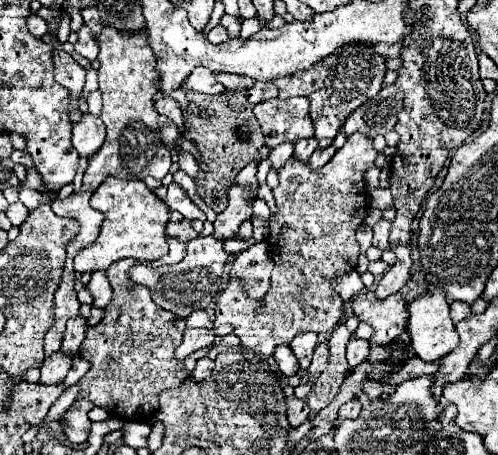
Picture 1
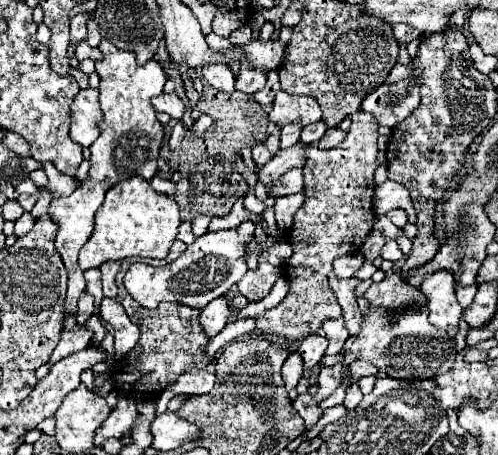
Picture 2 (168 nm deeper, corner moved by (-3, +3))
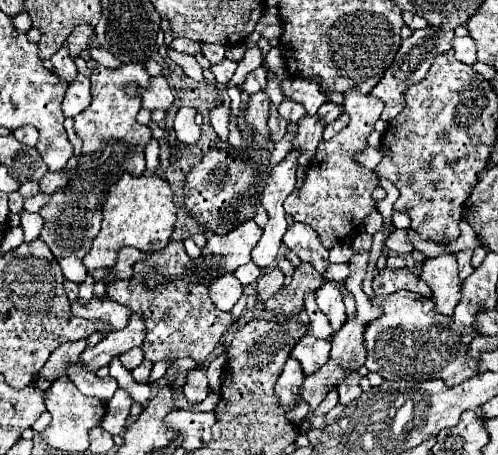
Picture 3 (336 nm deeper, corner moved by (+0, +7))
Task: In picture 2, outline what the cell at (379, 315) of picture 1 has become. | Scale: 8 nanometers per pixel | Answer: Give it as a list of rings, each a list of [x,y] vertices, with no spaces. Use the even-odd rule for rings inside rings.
[[[388,273],[384,281],[372,283],[372,287],[364,293],[368,303],[384,307],[384,309],[406,309],[408,305],[426,305],[426,297],[420,289],[408,285],[400,275]]]

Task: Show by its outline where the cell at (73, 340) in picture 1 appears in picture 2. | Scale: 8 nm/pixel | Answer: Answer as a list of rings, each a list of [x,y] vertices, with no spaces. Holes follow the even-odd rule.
[[[84,291],[78,299],[78,313],[76,313],[78,323],[86,323],[90,319],[92,311],[94,311],[94,297],[88,291]]]

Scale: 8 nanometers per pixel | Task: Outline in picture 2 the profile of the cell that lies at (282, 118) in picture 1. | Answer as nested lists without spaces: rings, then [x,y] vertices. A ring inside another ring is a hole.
[[[284,91],[276,93],[274,107],[268,115],[270,125],[288,125],[288,123],[298,123],[298,125],[308,125],[316,123],[322,119],[320,105],[314,97],[304,97],[304,95],[288,95]]]

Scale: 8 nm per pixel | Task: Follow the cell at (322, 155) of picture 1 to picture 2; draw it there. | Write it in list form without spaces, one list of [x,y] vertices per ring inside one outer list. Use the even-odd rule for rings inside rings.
[[[328,129],[328,131],[324,133],[324,137],[320,139],[318,147],[320,147],[320,149],[332,149],[332,147],[336,147],[338,143],[342,143],[344,137],[346,137],[346,133],[344,133],[342,129]]]

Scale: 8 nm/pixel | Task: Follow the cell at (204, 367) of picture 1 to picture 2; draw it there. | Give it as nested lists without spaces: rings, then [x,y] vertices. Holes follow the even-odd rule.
[[[206,365],[204,369],[190,369],[180,375],[174,385],[166,388],[156,399],[156,413],[159,415],[167,410],[169,401],[176,395],[206,395],[214,387],[214,365]]]

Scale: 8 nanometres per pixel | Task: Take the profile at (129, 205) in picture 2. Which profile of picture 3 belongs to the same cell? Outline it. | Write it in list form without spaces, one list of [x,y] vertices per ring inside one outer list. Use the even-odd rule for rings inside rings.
[[[125,173],[115,185],[109,187],[109,193],[105,195],[105,205],[101,209],[103,209],[101,231],[95,237],[91,251],[83,259],[87,271],[113,267],[113,253],[121,247],[135,247],[147,255],[163,249],[169,243],[177,215],[173,191],[169,183],[159,175],[133,177]]]

